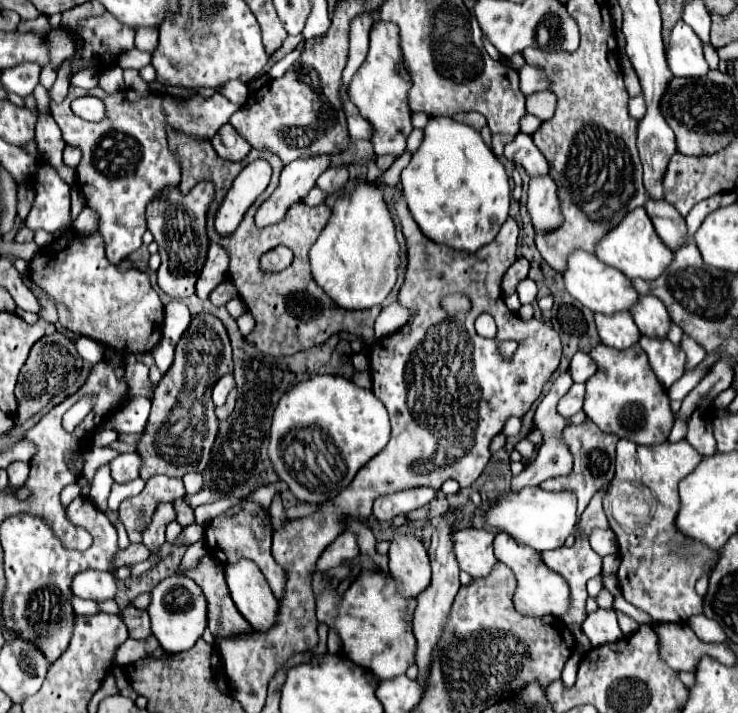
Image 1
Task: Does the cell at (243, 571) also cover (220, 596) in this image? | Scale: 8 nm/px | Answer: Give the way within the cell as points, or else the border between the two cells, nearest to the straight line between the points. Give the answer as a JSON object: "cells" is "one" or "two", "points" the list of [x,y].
{"cells":"two","points":[[224,566],[225,579],[228,583],[232,600],[240,614],[246,618],[255,631]]}

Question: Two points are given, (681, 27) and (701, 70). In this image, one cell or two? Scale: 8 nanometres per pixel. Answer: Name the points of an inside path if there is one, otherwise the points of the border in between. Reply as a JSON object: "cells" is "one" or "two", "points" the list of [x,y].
{"cells":"one","points":[[687,48]]}

